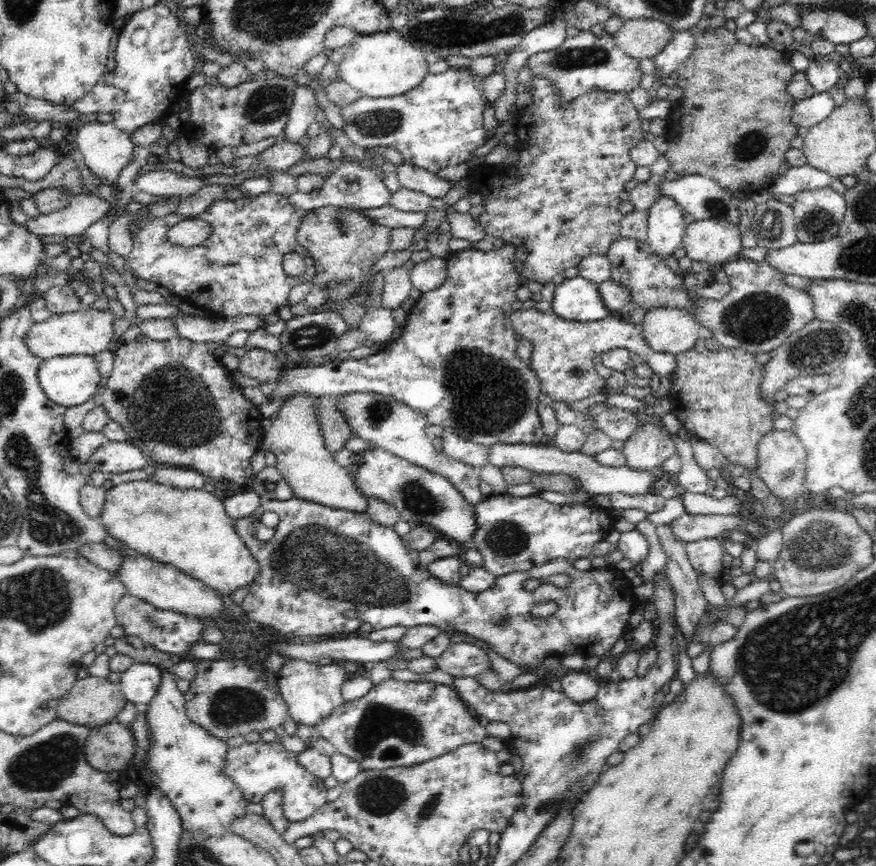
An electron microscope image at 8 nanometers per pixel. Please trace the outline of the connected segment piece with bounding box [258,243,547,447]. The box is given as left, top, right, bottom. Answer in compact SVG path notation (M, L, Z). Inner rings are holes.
M504 243L504 246L490 250L490 252L482 252L482 250L476 250L473 248L462 250L461 252L450 253L446 258L447 275L446 280L436 290L431 290L429 293L422 293L416 300L414 306L408 312L406 320L402 326L402 333L395 341L386 343L375 354L370 355L367 358L354 359L349 358L347 360L340 359L337 355L333 355L328 364L313 367L299 367L298 364L291 371L281 377L281 374L276 378L276 381L272 383L271 390L274 393L273 400L263 402L259 405L260 414L264 418L269 418L274 412L278 412L282 404L285 404L285 400L288 397L325 397L328 395L337 396L344 394L354 394L354 392L374 392L375 394L384 394L385 396L392 396L396 400L403 402L406 406L410 406L412 410L416 412L424 413L427 418L427 424L434 426L442 426L444 430L451 432L452 434L458 434L460 438L464 440L470 440L476 444L482 444L484 446L492 446L494 444L543 444L547 442L545 432L541 425L541 418L539 417L538 403L544 399L542 390L539 385L538 377L536 373L526 364L524 360L518 358L517 355L517 342L518 336L514 332L511 323L511 314L514 312L514 308L517 305L517 290L520 284L520 275L515 270L515 261L517 260L517 250L514 245L510 243Z

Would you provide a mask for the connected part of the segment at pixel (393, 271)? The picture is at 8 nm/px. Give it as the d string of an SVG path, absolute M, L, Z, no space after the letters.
M402 266L384 270L384 285L382 291L382 305L394 310L410 296L413 286L410 280L410 270Z

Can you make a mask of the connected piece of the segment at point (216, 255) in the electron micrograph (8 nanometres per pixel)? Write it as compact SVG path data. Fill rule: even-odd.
M272 191L248 196L248 200L215 200L204 212L195 217L210 224L212 234L204 244L191 248L174 246L167 238L168 230L174 224L178 224L176 213L166 218L156 218L152 222L144 222L132 233L134 247L127 257L129 273L163 286L180 297L192 310L207 313L215 319L236 316L257 316L265 319L272 313L278 313L280 306L288 304L288 294L294 286L310 282L315 275L313 259L295 240L302 218L296 214L296 206L288 204L288 201L286 195L275 194ZM292 252L298 252L306 260L306 272L302 276L291 277L284 272L284 256Z

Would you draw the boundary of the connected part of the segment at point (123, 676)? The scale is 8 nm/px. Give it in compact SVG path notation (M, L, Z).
M132 664L128 671L120 673L119 687L124 699L139 707L147 706L162 684L161 673L152 664Z

